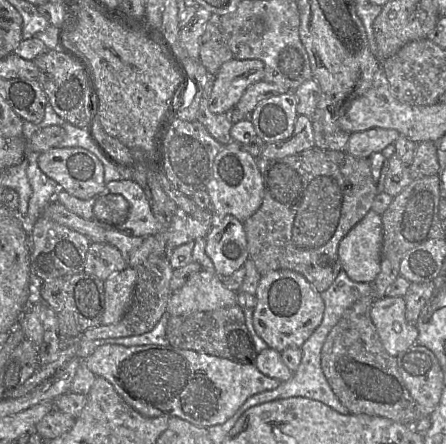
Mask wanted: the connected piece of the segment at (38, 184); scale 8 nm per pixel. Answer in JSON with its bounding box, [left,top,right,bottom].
[22,152,62,239]

